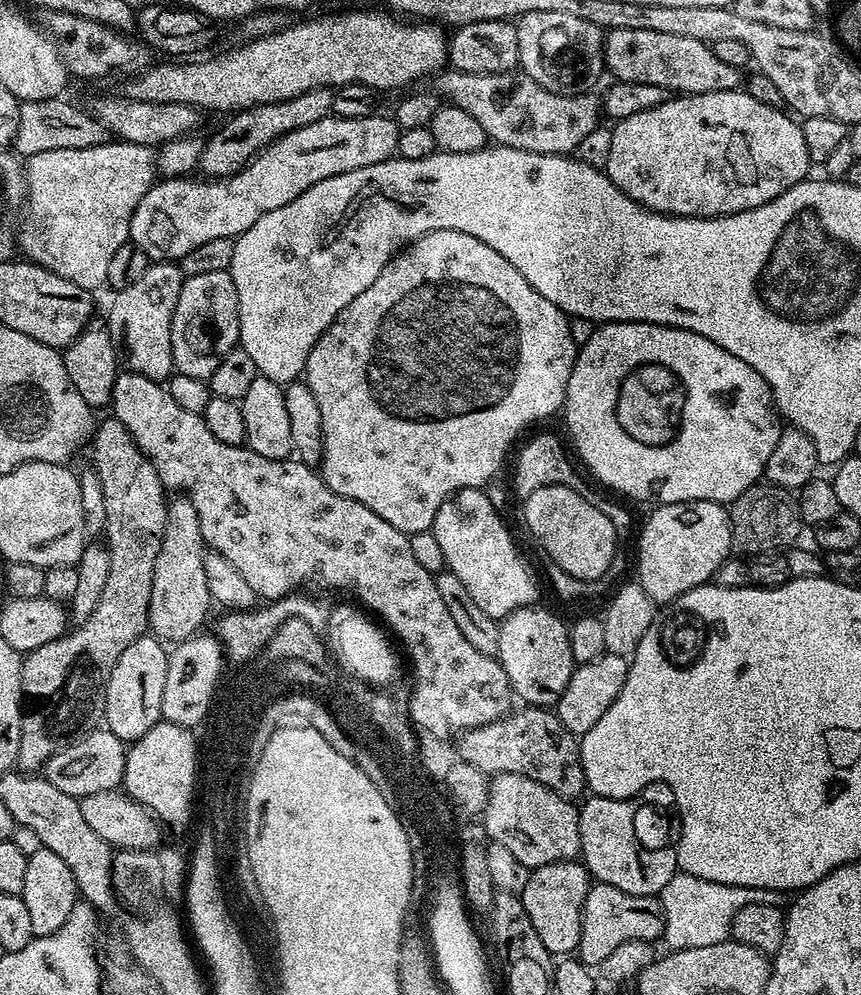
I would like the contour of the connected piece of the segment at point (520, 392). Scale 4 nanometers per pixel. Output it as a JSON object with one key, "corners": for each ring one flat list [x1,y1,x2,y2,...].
{"corners":[[434,230,397,252,390,263,384,267,382,274,378,274,378,278,374,278,374,282,370,282,370,286,366,286,366,290,362,290,362,294,358,294,358,298,354,298,354,302,350,302,350,306,346,306,346,310,342,310,342,314,338,314,338,318,334,318,332,325,320,335,318,342,310,350,308,361,304,367,308,389,314,394,314,398,318,401,318,410,322,413,324,457,320,459,318,471,324,477,326,486,330,486,330,490,334,490,334,494,342,494,342,498,350,498,354,502,362,502,362,506,370,506,370,510,374,510,374,514,378,514,378,518,386,518,386,522,390,522,390,526,394,526,394,530,402,530,409,534,429,531,442,502,446,502,448,496,453,496,455,492,463,488,483,489,488,480,501,471,499,468,503,466,504,459,508,456,508,447,515,442,516,435,523,428,528,428,531,424,536,424,539,420,554,415,555,412,557,415,563,409,564,396,568,393,570,374,574,370,578,351,578,345,574,342,574,338,570,338,568,322,569,317,566,313,558,306,554,306,554,302,546,302,546,298,542,298,542,294,538,294,538,290,534,290,534,286,530,286,530,282,526,282,526,278,522,278,522,274,518,274,518,270,514,270,514,266,510,266,510,262,506,262,506,258,502,258,502,254,498,254,498,250,486,246,486,242,482,242,478,238,470,238,470,234,462,234,458,230]]}

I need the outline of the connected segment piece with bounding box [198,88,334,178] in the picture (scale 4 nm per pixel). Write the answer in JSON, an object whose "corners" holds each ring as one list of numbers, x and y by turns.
{"corners":[[311,88,306,94,298,94,298,98,286,98,280,102,256,104,252,108,243,108,235,113,216,133,207,137,199,171,208,178,223,178,231,176,238,169,252,161,257,152,261,152,268,144,273,144,278,138,290,134,294,130,302,130,302,126,310,126,310,122,318,122,333,111,333,89]]}

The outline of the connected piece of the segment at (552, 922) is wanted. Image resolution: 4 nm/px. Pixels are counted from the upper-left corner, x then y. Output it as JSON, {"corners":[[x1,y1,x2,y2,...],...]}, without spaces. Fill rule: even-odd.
{"corners":[[579,859,550,862,529,871,522,899,526,914,530,914,530,922,534,930,538,930,538,938,542,938,542,946,546,946,548,952,572,954,579,949,580,914,584,910,589,887,588,870]]}

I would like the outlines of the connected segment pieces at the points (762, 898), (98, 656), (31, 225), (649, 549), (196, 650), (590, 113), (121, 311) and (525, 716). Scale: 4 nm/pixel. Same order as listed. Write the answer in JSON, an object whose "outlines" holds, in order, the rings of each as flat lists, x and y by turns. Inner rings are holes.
{"outlines":[[[677,871,676,876,666,882,658,899,664,907,663,943,668,943,667,947,675,950,714,946,729,939,732,935,734,914,738,914,738,910,742,910,742,906,747,904,773,903,774,893,771,888,739,888,710,882,706,878,694,878,690,874]],[[115,418,107,419,95,425,90,437,90,448,92,444,92,460,96,463,93,464,94,470,102,482,102,498,106,506,106,522,102,532,108,535,106,547,110,554,110,579,102,589,98,606,94,606,94,614,90,614,86,622,75,625,54,642,46,642,46,646,38,646,38,650,23,657,22,686,26,711,20,718,20,745,16,764,19,771,29,774,43,769,52,755,62,751,77,737,96,731,104,719,108,679,118,658,122,658,122,650,149,631,148,611,150,586,154,583,154,558,158,558,158,546,162,546,162,530,168,509,166,489,152,463,145,458,142,450,138,450,134,438,130,438,126,426,122,426,122,422]],[[109,142,82,150,46,150,27,157,26,211,18,228,18,248,23,259,74,282,74,286,103,289,108,282,110,258,114,258,118,246,129,243,128,231,134,210,152,189,157,176,156,153,146,144]],[[691,500,677,504,662,504,651,509,648,521,640,532,640,553,636,556,636,572,638,583,653,605,671,605,686,590,694,590,694,586,709,583,718,569,729,559,732,552,732,527,728,517,728,508,723,504,715,504,712,500]],[[204,635,191,636,189,640,182,641,168,652,166,686,162,689,160,715,171,724,182,725,206,719,208,707,212,704,212,697,215,696,222,679,220,671,226,668,223,647,215,635]],[[448,66,436,72,434,81,435,95,448,98,451,107,466,110,466,114,471,114,481,124,489,141,505,148,567,156,575,153,578,142,582,142,582,138,586,138,602,120,602,104,597,97,596,100,592,97,594,95,551,93,521,70,474,74]],[[176,262,149,263,146,274,138,282,119,289,108,308,106,319,119,363,127,371,137,372,151,380,167,381,173,375,170,326,178,294,185,282,185,275]],[[520,706,508,715,486,726,472,728,459,737,458,755,465,764,485,774,522,774,534,778,559,796,583,797,586,792,584,771,580,761,580,741,547,708],[517,711,517,712,516,712]]]}

